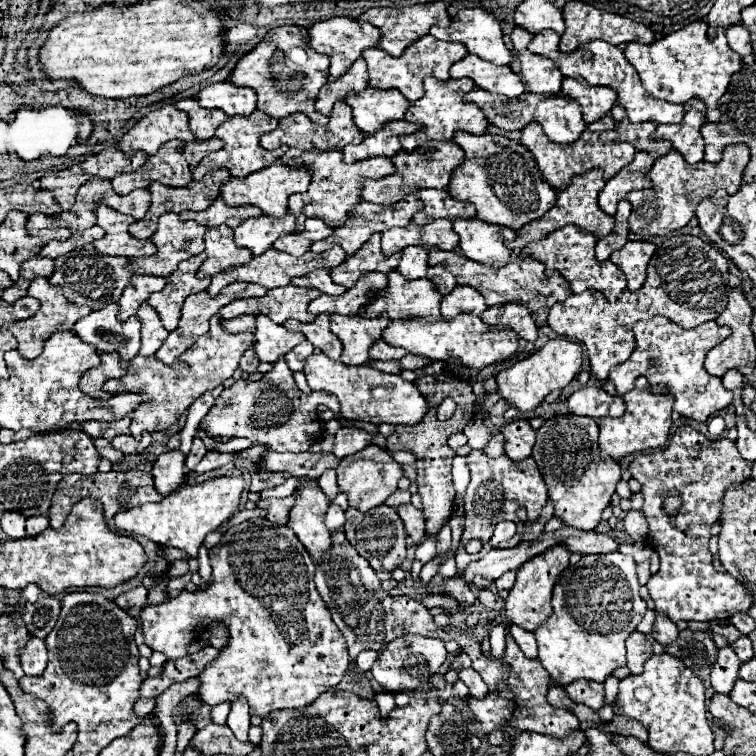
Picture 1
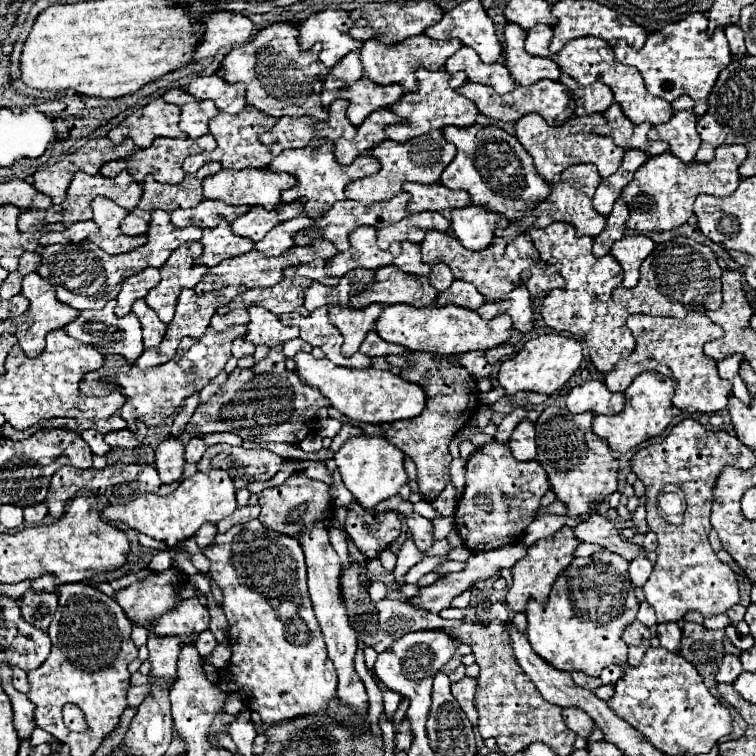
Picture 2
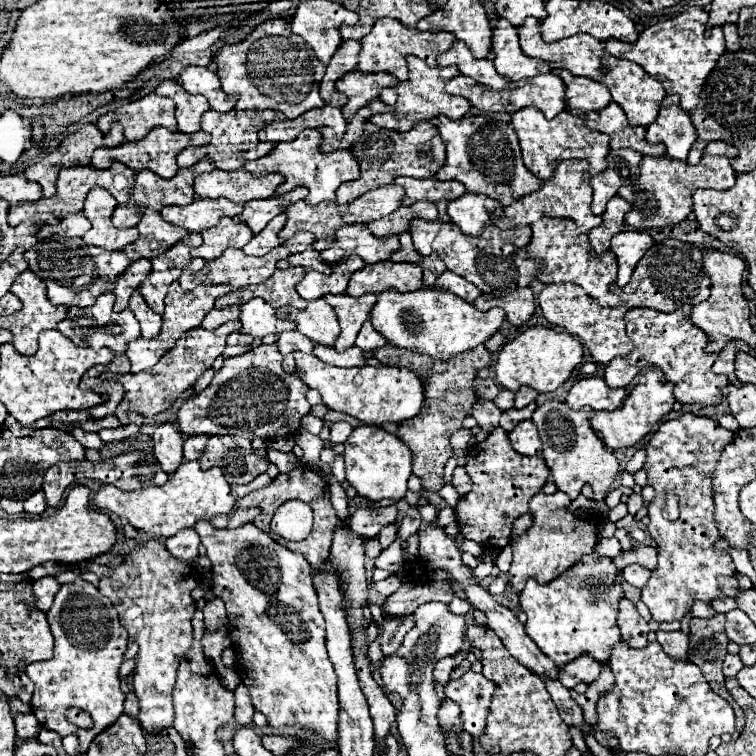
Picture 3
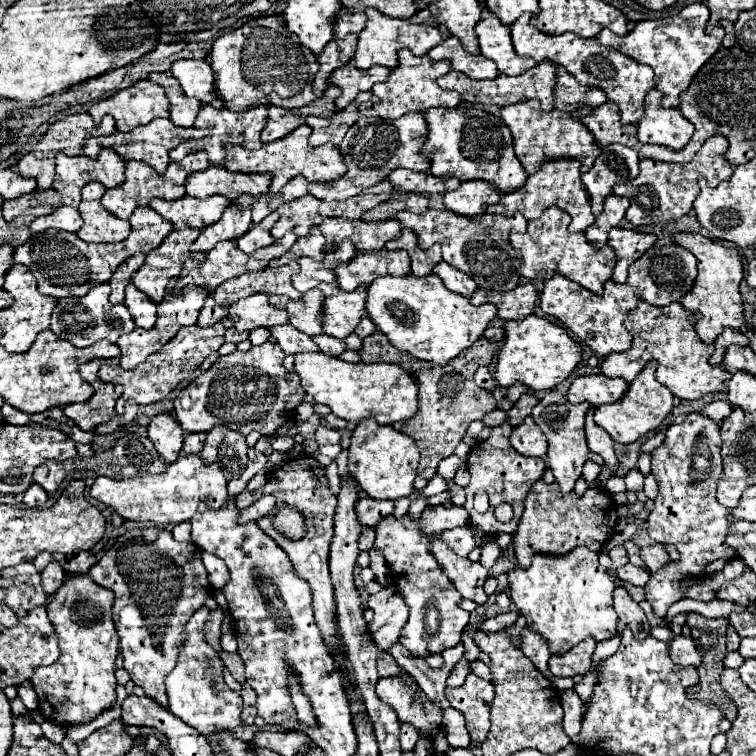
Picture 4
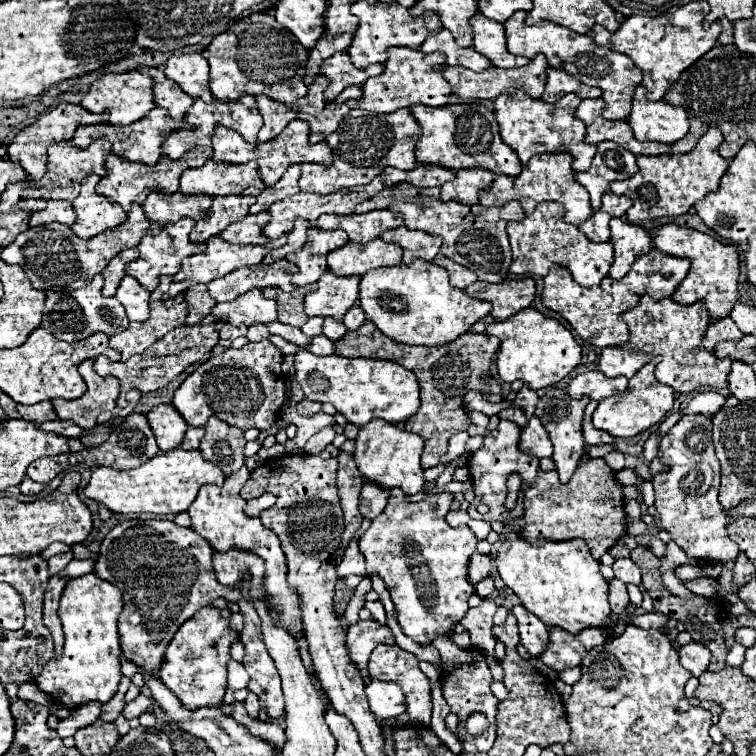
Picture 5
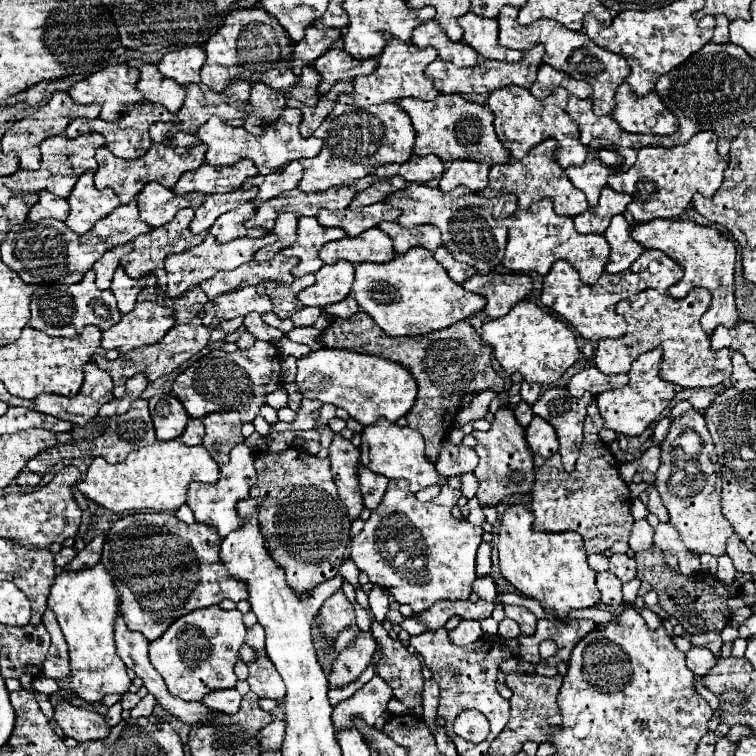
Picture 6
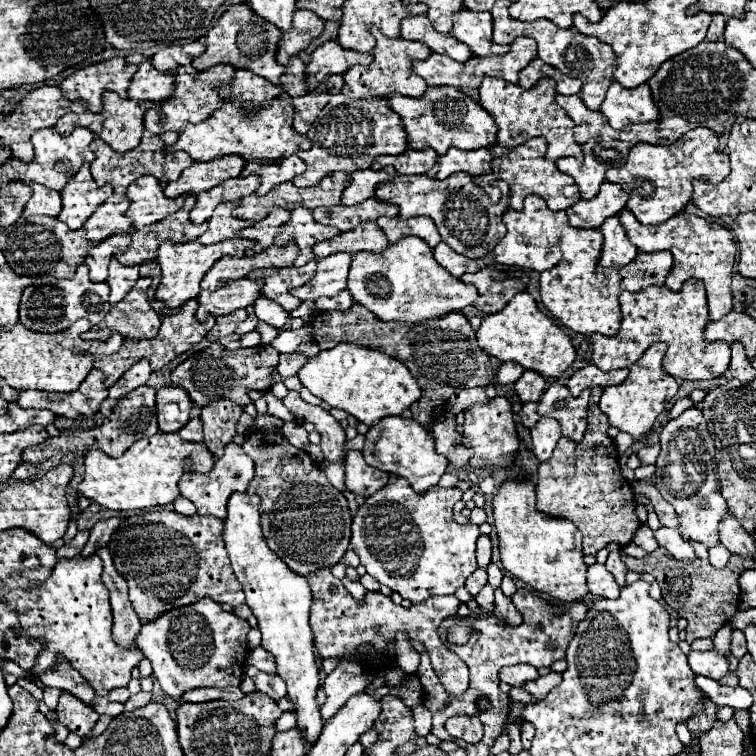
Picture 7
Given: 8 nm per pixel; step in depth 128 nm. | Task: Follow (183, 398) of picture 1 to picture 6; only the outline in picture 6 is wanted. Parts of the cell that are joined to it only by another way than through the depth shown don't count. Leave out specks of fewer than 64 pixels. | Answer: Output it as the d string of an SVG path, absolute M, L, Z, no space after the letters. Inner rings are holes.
M200 314L188 322L188 324L176 324L160 342L152 344L152 346L140 346L140 348L134 348L126 354L120 354L118 360L104 360L100 356L94 356L94 364L100 366L102 370L106 370L110 376L112 376L112 382L114 382L114 396L120 398L124 394L124 382L126 378L138 374L138 372L146 372L148 380L156 380L164 374L170 374L172 370L176 370L182 362L186 362L188 358L192 358L198 350L202 350L206 344L208 344L208 338L213 328L200 324ZM100 358L100 360L98 360Z

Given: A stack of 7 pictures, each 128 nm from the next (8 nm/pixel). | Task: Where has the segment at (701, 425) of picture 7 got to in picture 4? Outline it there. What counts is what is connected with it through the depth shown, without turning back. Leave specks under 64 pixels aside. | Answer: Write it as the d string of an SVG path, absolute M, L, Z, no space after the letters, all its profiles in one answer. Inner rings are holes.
M688 414L684 422L672 424L666 430L664 442L652 450L652 474L658 482L658 496L654 498L654 510L646 520L648 534L654 542L674 544L680 552L680 562L664 566L660 572L652 574L644 586L646 600L660 618L666 616L666 610L672 602L682 598L678 586L670 582L678 582L686 574L704 576L718 572L736 556L734 548L726 544L730 510L720 506L716 500L716 486L722 474L720 444L720 428L714 420L702 414ZM694 454L702 456L696 458Z

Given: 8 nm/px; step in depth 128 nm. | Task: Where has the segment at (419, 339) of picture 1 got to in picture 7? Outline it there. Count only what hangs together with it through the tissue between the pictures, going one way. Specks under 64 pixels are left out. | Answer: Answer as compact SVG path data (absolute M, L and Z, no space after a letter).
M402 236L382 252L356 252L352 256L348 290L354 302L366 306L380 320L420 322L440 318L448 312L458 312L474 304L478 292L472 284L452 278L446 268L440 268L432 256L432 248L416 236Z

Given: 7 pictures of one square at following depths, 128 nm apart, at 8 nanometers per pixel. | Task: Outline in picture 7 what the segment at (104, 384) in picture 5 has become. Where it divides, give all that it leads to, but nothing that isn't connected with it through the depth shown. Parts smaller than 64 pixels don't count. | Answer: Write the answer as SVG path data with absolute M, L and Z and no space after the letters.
M92 370L78 390L70 394L56 392L36 392L36 390L20 390L16 404L20 408L46 408L56 416L78 418L92 416L98 412L100 402L108 396L108 388L104 386L104 374L100 370Z

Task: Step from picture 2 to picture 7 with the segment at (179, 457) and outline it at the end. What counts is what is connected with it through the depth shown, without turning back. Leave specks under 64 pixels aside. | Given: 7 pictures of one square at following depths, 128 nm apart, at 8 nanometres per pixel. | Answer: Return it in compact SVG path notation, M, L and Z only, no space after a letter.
M168 386L156 394L156 414L162 432L178 432L190 420L192 400L184 388Z

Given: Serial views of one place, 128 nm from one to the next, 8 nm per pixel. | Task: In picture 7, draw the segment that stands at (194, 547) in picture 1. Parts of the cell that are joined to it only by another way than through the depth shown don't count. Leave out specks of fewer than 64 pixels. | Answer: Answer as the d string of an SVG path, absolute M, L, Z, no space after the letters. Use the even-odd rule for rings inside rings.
M158 432L134 442L120 458L110 458L102 450L86 452L84 466L86 476L78 486L78 492L92 502L98 502L104 508L112 510L140 510L166 506L174 502L178 492L178 480L182 472L192 464L192 470L208 472L214 464L214 456L204 442L184 442L174 432ZM190 458L190 460L188 460Z

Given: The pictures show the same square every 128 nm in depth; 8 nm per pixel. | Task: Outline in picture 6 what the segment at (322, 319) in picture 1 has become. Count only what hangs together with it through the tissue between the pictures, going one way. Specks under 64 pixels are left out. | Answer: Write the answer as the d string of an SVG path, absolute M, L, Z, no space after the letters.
M306 274L300 278L294 278L292 284L278 284L270 290L270 300L274 306L274 312L280 318L290 318L298 308L302 308L302 304L298 302L296 294L308 286L314 284L314 274Z

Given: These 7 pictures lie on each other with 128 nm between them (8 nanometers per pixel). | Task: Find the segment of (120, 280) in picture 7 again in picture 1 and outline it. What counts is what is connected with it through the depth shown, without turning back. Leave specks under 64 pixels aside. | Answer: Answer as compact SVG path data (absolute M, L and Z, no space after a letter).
M146 302L140 304L136 316L142 322L142 348L140 348L140 354L142 356L152 356L162 346L162 342L166 340L168 330L162 326L156 310Z

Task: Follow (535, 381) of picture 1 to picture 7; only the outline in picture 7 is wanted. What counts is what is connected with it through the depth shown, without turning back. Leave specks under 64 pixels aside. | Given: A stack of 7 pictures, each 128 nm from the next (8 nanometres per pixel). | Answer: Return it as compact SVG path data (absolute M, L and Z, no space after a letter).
M518 292L500 312L488 314L478 332L478 346L500 362L518 362L522 368L540 372L546 378L558 378L576 358L576 350L564 330L536 306L528 292Z

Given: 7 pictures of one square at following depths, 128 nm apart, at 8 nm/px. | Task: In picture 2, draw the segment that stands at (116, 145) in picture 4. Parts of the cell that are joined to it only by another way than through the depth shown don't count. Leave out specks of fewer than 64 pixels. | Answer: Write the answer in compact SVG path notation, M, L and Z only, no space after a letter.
M204 134L200 138L156 138L152 142L150 148L144 148L144 150L136 150L132 156L128 158L122 158L122 160L110 160L106 164L102 164L100 168L100 174L104 176L116 176L118 172L122 170L128 170L132 174L132 178L136 182L142 182L146 178L146 174L152 174L158 182L168 182L168 184L178 184L184 180L184 172L182 172L182 162L186 156L190 154L200 154L200 152L206 152L206 150L214 150L216 148L216 142L210 134Z

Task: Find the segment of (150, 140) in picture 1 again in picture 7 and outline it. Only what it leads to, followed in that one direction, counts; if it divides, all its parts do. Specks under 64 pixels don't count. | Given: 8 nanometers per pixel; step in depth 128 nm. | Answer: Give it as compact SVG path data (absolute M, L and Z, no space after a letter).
M118 56L118 58L110 58L110 60L104 60L104 62L98 62L98 64L90 64L90 66L78 68L72 76L62 80L60 90L62 90L64 98L68 98L68 100L84 100L88 104L88 110L100 112L100 96L102 96L102 92L104 90L114 90L122 98L126 98L126 88L130 84L134 72L136 72L136 66L128 64L124 58Z

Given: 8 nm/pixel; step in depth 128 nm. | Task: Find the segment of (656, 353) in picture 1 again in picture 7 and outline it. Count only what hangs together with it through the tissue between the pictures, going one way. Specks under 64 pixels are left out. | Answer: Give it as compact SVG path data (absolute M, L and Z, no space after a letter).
M690 278L684 282L680 292L672 292L666 286L648 286L642 292L622 292L620 294L620 308L622 308L622 324L616 336L600 336L592 334L592 362L602 370L614 370L614 368L628 368L634 364L646 348L650 348L654 342L666 342L668 352L664 356L664 370L682 380L702 380L702 378L716 378L724 374L724 370L730 364L730 344L728 342L706 342L702 336L704 324L708 324L708 304L706 304L706 292L704 284L696 278Z

